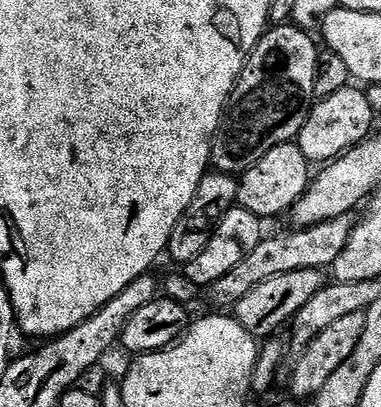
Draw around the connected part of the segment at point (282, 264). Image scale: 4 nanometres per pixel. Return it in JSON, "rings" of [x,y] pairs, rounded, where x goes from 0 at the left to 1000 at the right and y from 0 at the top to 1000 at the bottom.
{"rings":[[[908,528],[816,550],[811,560],[780,558],[766,565],[777,570],[745,570],[738,580],[706,577],[682,590],[677,604],[667,604],[667,614],[656,614],[646,634],[625,644],[625,654],[614,654],[614,663],[598,666],[585,683],[572,683],[572,693],[543,710],[541,727],[567,754],[559,759],[609,762],[622,742],[656,722],[656,713],[667,713],[667,703],[677,703],[677,693],[698,693],[698,683],[719,683],[719,673],[761,673],[761,663],[869,661],[887,624],[898,624],[898,614],[908,609],[927,558],[927,533]]]}

